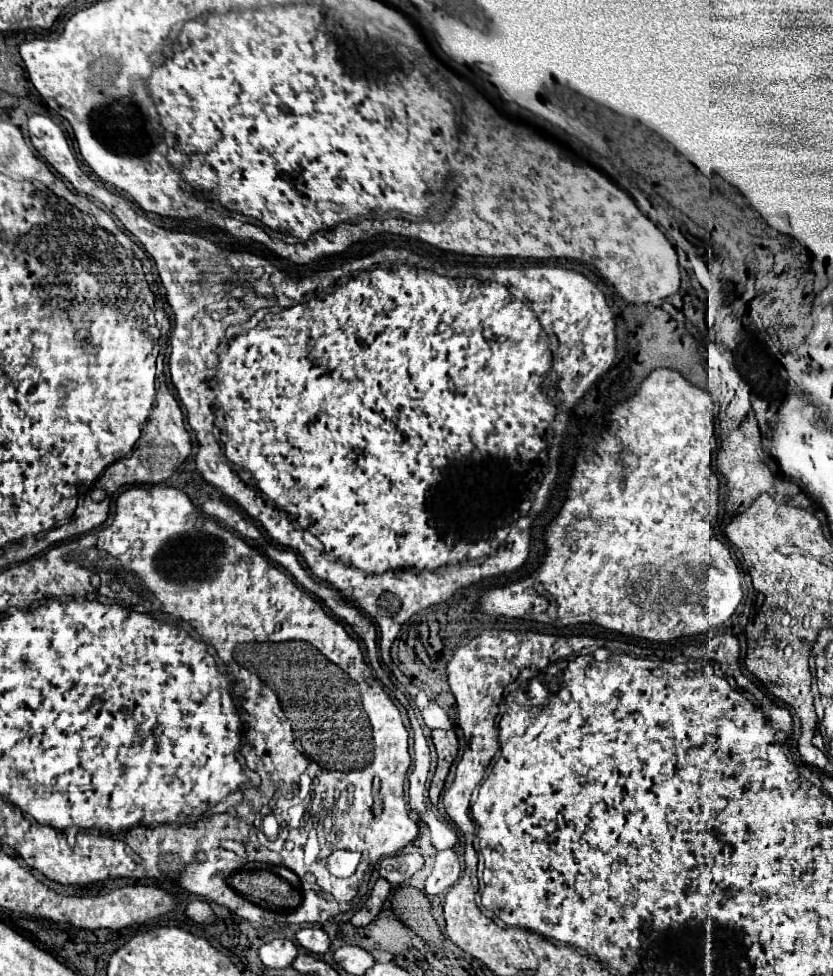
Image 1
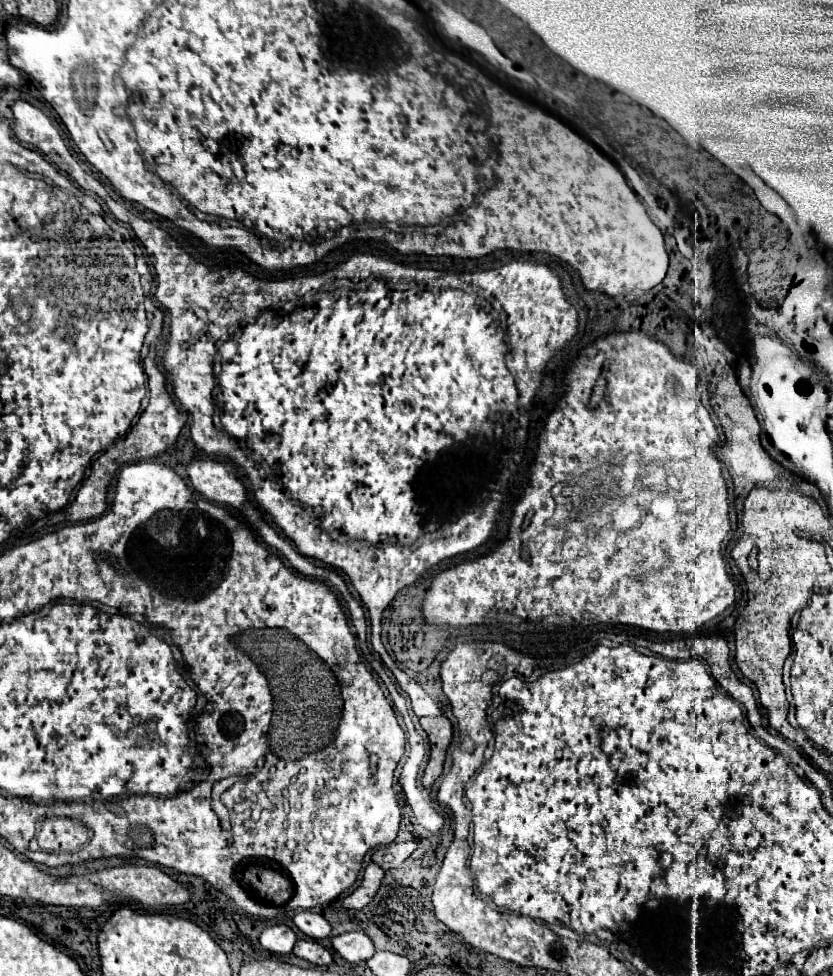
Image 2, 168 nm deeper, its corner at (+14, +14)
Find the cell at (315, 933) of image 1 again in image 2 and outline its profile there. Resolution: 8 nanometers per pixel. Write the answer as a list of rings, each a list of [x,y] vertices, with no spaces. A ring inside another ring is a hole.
[[[300,911],[294,915],[294,925],[310,939],[322,939],[330,935],[328,921],[314,911]]]

